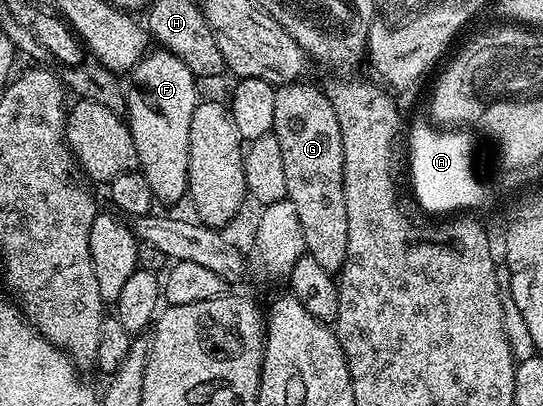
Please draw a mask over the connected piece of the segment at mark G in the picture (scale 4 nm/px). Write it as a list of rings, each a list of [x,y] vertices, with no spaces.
[[[305,83],[281,85],[274,95],[274,123],[282,164],[286,175],[287,200],[294,203],[298,219],[302,222],[302,235],[307,256],[315,259],[328,273],[335,274],[343,267],[346,259],[346,195],[342,175],[342,131],[338,127],[338,115],[334,115],[332,98],[327,92]]]

